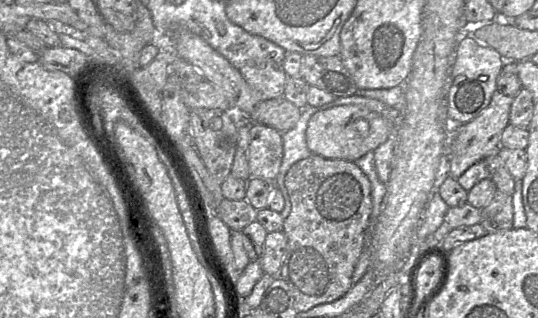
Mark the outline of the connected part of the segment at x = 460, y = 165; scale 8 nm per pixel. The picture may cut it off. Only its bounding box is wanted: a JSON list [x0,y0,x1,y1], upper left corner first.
[448,61,522,179]

